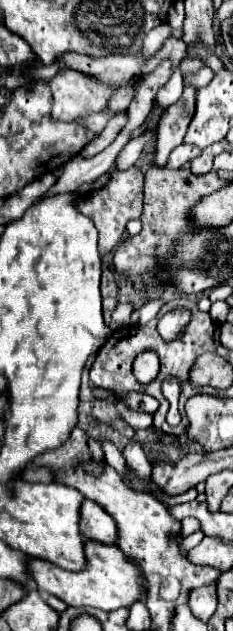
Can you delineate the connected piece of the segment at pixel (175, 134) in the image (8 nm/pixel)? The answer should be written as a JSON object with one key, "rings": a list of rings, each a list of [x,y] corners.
{"rings":[[[192,86],[184,88],[182,98],[162,112],[162,116],[158,120],[158,140],[156,140],[158,150],[154,154],[156,166],[166,164],[168,154],[176,146],[182,144],[182,138],[184,138],[186,128],[194,114],[194,92],[196,92],[196,88],[192,88]]]}

